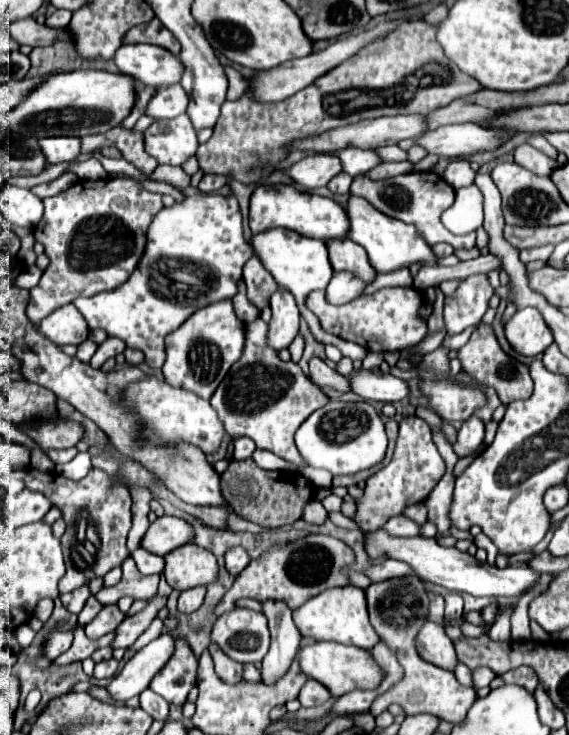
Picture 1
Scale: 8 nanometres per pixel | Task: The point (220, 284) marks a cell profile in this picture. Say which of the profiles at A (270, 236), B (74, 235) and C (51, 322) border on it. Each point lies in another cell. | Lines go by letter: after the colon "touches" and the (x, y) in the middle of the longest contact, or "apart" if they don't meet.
A: touches (251, 247)
B: touches (133, 270)
C: touches (81, 315)

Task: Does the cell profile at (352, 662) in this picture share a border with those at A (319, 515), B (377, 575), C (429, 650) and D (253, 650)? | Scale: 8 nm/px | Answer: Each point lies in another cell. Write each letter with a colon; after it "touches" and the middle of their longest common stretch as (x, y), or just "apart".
A: apart
B: apart
C: apart
D: apart

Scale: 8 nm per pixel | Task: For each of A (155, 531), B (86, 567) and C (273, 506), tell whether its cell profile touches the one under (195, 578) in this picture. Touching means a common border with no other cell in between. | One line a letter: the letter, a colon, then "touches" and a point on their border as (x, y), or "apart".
A: touches (177, 548)
B: apart
C: apart

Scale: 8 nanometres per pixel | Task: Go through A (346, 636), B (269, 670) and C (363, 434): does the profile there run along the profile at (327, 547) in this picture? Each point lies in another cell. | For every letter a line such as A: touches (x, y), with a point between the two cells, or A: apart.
A: touches (319, 593)
B: touches (279, 601)
C: apart

